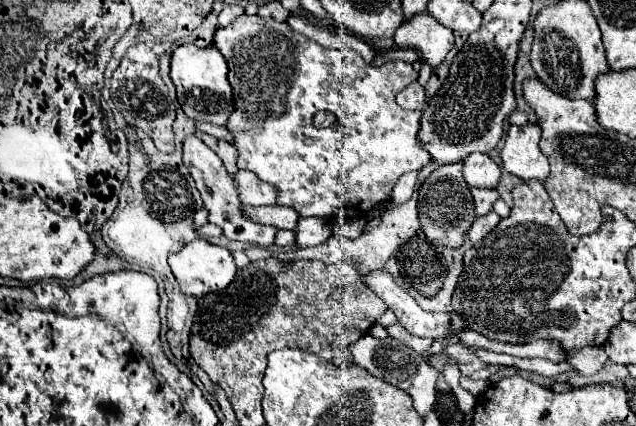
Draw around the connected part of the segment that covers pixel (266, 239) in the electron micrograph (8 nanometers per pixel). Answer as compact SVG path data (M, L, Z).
M191 135L183 141L183 163L189 167L189 171L195 179L195 185L201 193L201 199L203 199L207 211L209 211L209 221L219 225L227 239L247 241L247 243L263 245L263 247L269 247L269 245L275 243L277 227L257 223L243 213L243 203L241 203L239 191L235 187L235 177L229 171L225 171L223 161L197 135Z

